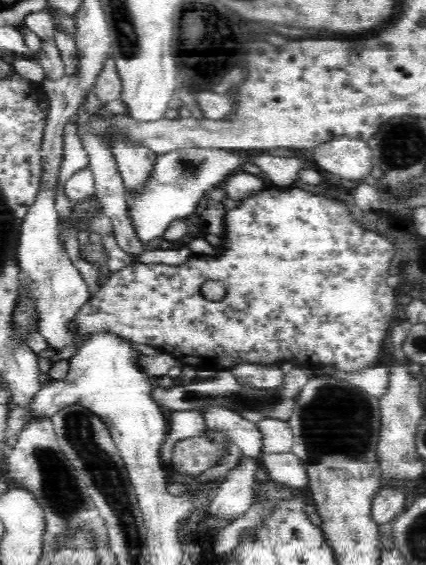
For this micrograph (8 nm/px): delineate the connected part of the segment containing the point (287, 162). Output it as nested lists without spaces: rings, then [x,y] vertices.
[[[258,151],[253,162],[259,166],[272,184],[280,187],[290,186],[298,179],[297,172],[301,172],[306,164],[295,157],[281,157]]]

